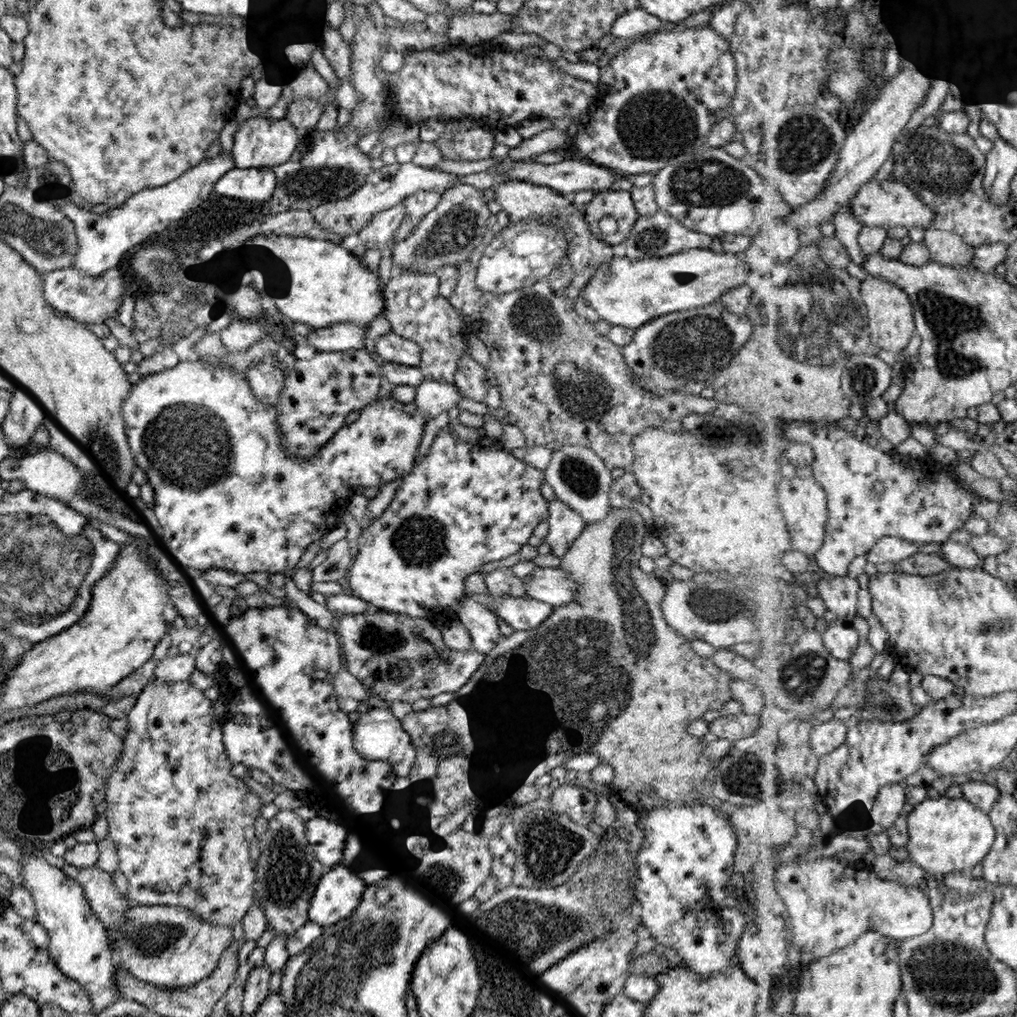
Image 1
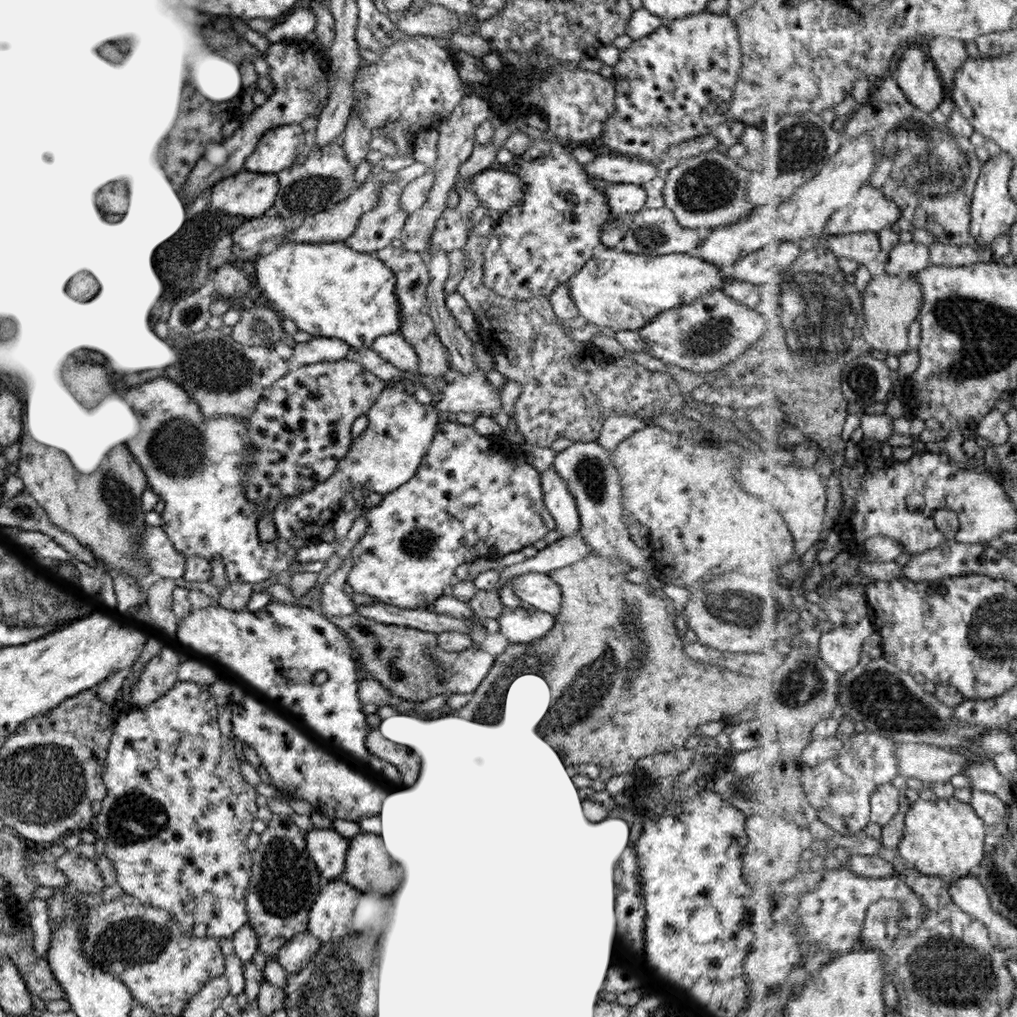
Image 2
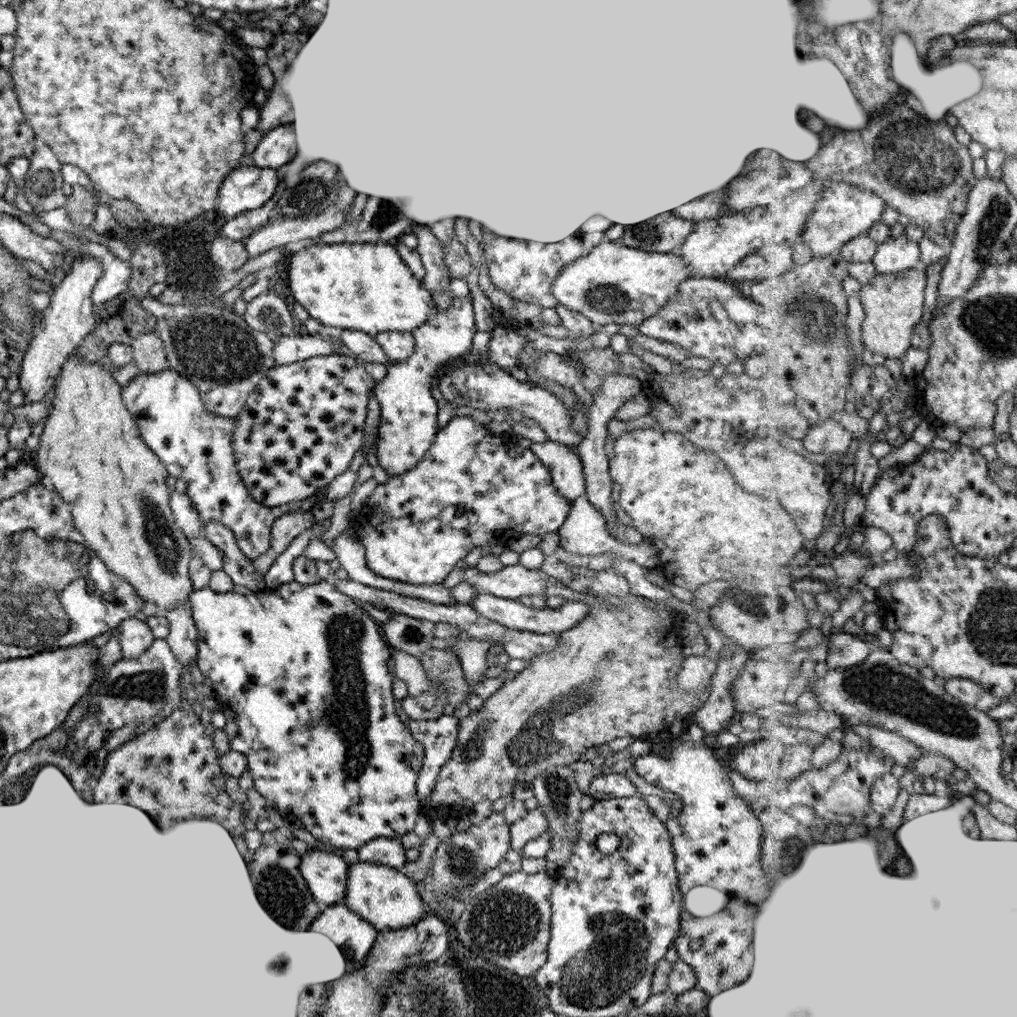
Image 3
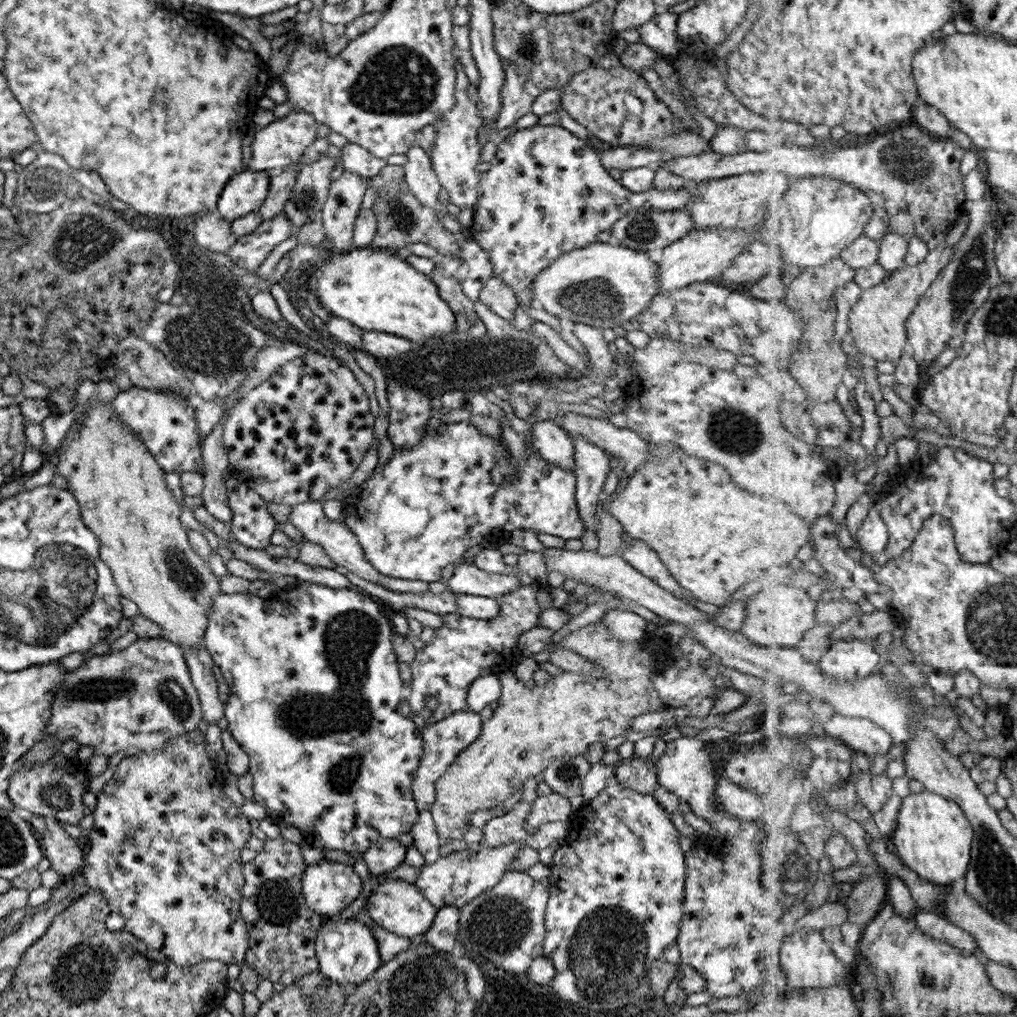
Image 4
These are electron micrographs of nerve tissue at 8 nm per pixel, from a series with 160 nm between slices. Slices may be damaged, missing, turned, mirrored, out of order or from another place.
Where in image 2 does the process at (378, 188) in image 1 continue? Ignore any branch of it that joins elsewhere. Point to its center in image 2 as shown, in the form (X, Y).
(338, 223)

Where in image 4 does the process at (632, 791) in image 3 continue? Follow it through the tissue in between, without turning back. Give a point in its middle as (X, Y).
(636, 774)

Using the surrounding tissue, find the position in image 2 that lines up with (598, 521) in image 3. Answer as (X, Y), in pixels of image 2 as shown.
(594, 527)

